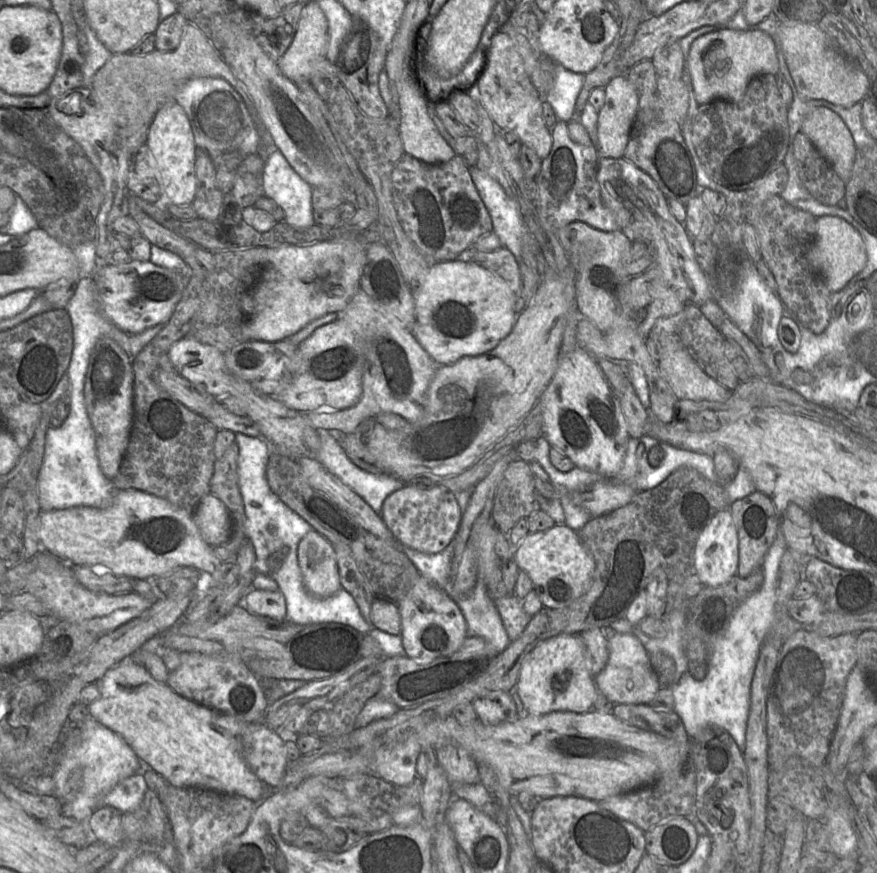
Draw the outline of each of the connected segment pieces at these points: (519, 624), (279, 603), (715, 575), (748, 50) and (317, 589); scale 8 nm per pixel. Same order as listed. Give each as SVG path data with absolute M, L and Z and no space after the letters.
M515 595L492 596L492 600L497 606L510 642L517 640L525 630L531 616L524 611L521 600Z
M250 588L242 601L249 612L275 620L285 620L286 602L280 590L268 591Z
M726 508L717 512L700 533L694 548L693 571L704 586L720 586L737 576L739 548L737 530L731 512Z
M724 27L698 37L691 45L688 64L695 99L699 105L716 100L739 102L754 76L779 73L774 42L758 28L733 30Z
M315 529L299 542L297 559L305 588L314 596L326 598L342 588L333 545Z

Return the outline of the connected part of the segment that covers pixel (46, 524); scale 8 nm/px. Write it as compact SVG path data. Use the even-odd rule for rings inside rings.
M120 490L113 503L106 508L72 507L43 511L40 516L38 538L42 550L70 565L86 565L94 569L132 579L153 579L181 567L196 568L202 574L212 574L222 563L202 538L191 514L166 499L140 490Z

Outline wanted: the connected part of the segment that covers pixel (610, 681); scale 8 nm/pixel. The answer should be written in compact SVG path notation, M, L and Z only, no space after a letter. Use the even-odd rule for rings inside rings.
M607 630L609 657L605 667L594 677L599 693L614 704L649 704L662 687L653 670L648 651L632 633L619 633Z

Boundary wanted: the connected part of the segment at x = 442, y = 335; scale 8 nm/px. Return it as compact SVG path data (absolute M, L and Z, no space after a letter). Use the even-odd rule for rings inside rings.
M472 260L431 263L421 285L413 290L415 303L411 332L438 366L450 365L466 356L478 356L493 350L512 331L516 313L511 291L497 274Z

